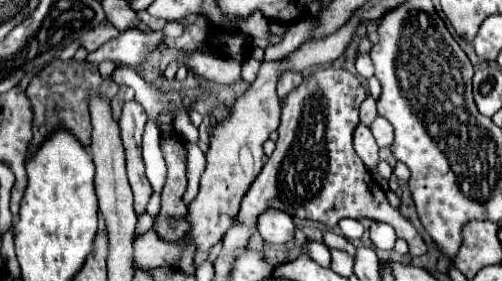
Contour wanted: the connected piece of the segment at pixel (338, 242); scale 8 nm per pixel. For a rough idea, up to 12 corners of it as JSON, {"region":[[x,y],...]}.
{"region":[[323,231],[323,241],[330,249],[346,251],[352,257],[356,247],[345,237]]}

